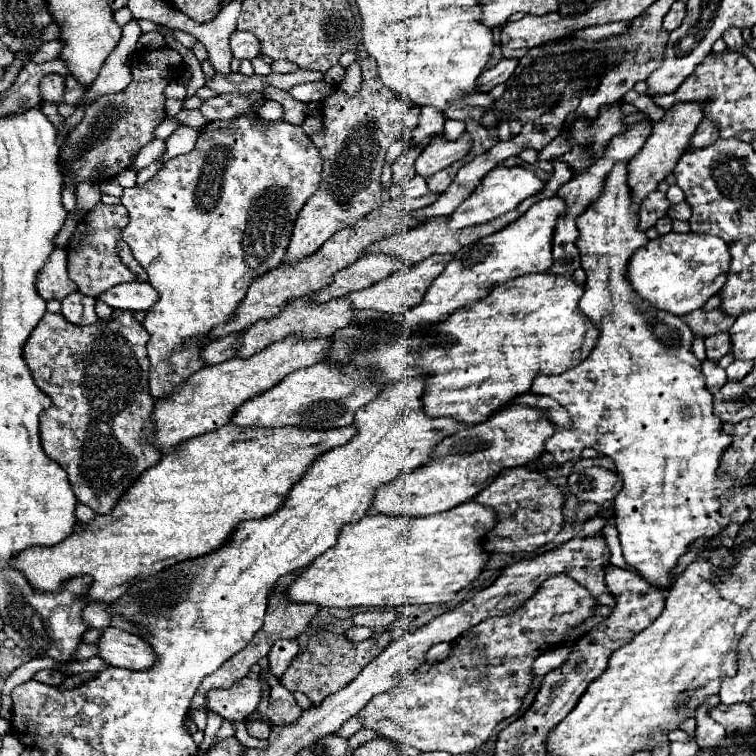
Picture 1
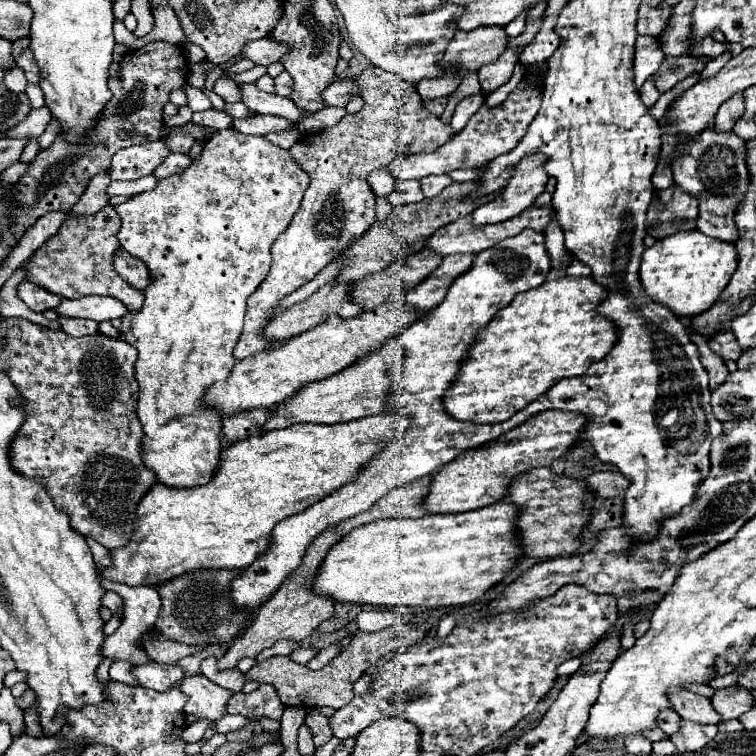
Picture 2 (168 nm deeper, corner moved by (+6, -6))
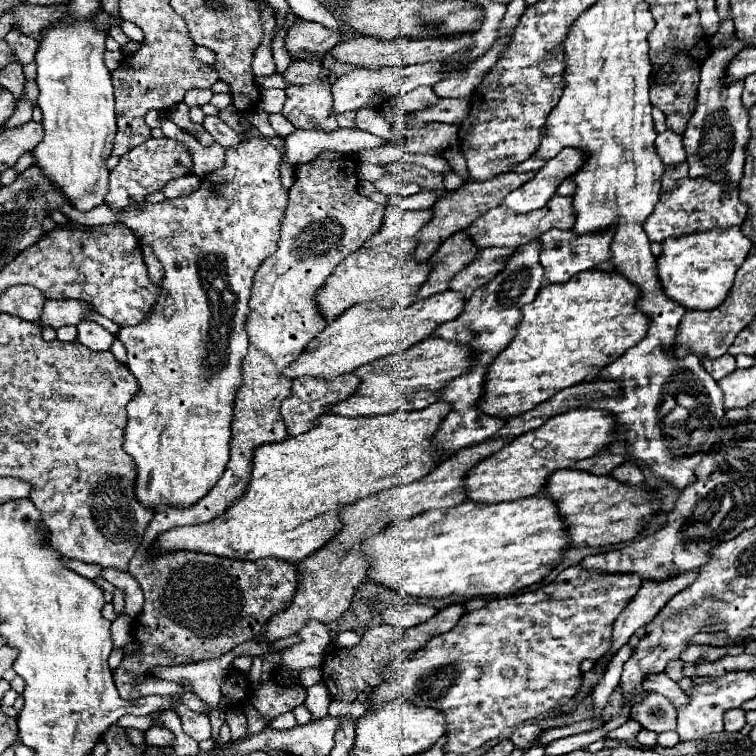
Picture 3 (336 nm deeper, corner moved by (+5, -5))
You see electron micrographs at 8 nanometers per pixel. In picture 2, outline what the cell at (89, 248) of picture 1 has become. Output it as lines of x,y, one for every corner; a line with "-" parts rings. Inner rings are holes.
111,205
103,207
95,215
73,215
61,225
61,229
37,249
27,261
29,279
47,291
53,291
67,299
79,299
85,295
111,295
123,301
131,311
143,305
143,293
125,283
113,269
113,253
119,247
117,233
121,221

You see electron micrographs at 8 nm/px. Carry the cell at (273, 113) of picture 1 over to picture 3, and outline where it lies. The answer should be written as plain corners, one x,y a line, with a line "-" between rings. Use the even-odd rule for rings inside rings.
270,114
268,122
280,136
288,136
288,134
292,134
296,130
296,128
292,128
292,124
288,124
288,120
282,114

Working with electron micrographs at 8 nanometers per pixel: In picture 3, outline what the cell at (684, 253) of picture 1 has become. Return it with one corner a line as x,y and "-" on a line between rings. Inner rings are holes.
740,226
732,228
712,228
706,232
692,232
684,236
672,236
664,240
664,252
658,258
658,276
664,292
690,310
712,310
726,300
736,270
746,260
752,240
742,234

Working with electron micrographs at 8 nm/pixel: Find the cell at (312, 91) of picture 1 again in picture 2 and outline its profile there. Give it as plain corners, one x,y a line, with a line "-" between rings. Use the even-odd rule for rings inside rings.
343,79
343,81
333,81
323,93
323,103
325,105
337,105
337,107
345,107
351,93
359,93
355,87
353,79

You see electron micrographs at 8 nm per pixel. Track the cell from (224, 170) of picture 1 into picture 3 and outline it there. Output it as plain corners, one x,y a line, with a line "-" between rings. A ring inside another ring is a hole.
256,136
250,140
244,140
238,150
226,150
226,166
220,170
214,170
212,174
202,178
200,190
192,192
190,196
182,196
182,198
174,198
174,200
166,200
162,204
142,204
138,208
128,208
124,214
114,214
110,208
96,206
90,212
80,212
76,208
64,206
64,208
56,208
60,210
64,216
68,216
72,222
76,224
84,224
84,226
102,226
104,218
110,220
118,220
122,224
126,224
132,232
142,234
140,242
150,246
156,254
156,258
162,262
164,266
164,280
160,282
162,294
158,298
158,304
154,306
154,310
146,316
144,322
140,322
138,326
132,328
120,328
118,338
120,342
126,346
128,352
128,370
134,374
134,378
138,380
138,394
128,402
128,426
126,426
126,434
124,434
124,452
128,456
132,456
134,466
136,466
136,484
134,484
134,492
136,498
144,504
144,508
152,508
158,510
160,506
174,506
174,508
188,508
192,504
196,504
200,498
204,498
220,480
220,476
226,470
228,464
228,456
230,456
230,426
232,426
232,416
234,416
234,398
236,392
242,384
242,372
240,372
240,364
246,356
246,348
248,348
248,336
244,330
244,322
248,316
248,298
250,298
250,288
252,288
252,278
258,270
258,266
274,254
276,250
276,242
280,238
280,218
284,216
284,210
288,206
288,192
282,188
280,182
280,160
282,154
264,138

